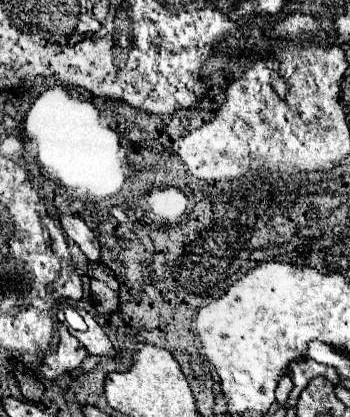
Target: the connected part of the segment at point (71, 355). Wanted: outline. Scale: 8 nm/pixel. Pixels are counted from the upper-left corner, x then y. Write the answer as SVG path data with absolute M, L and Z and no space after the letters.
M58 325L58 335L60 335L60 341L58 341L56 349L52 349L50 355L44 355L42 363L38 367L40 373L48 379L56 379L58 375L62 375L66 371L76 369L88 355L84 351L84 347L80 347L80 343L68 333L68 329L64 325Z

